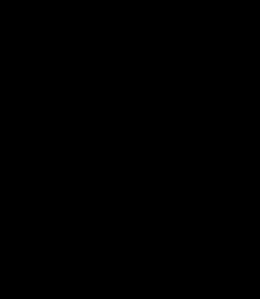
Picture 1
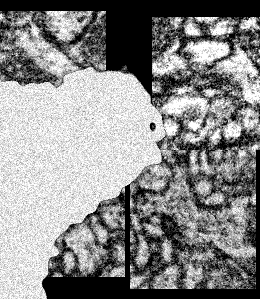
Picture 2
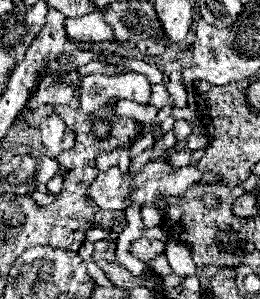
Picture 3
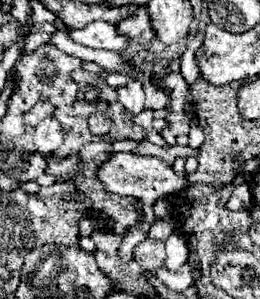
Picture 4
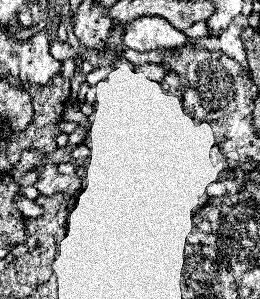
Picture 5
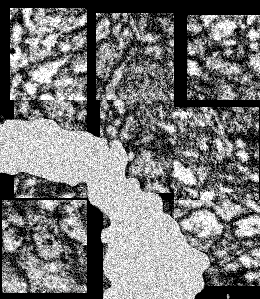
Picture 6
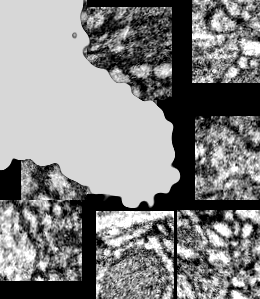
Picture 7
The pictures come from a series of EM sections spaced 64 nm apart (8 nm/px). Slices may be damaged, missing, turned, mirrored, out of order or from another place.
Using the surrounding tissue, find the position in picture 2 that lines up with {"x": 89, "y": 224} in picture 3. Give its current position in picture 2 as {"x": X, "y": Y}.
{"x": 164, "y": 211}

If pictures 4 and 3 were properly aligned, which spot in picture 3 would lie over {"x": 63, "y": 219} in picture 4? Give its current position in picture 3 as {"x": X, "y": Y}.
{"x": 63, "y": 223}

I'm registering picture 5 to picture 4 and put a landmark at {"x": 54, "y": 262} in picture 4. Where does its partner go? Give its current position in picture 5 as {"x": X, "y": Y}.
{"x": 206, "y": 263}

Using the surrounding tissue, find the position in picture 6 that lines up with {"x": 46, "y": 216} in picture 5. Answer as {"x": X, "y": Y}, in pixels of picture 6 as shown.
{"x": 41, "y": 209}

